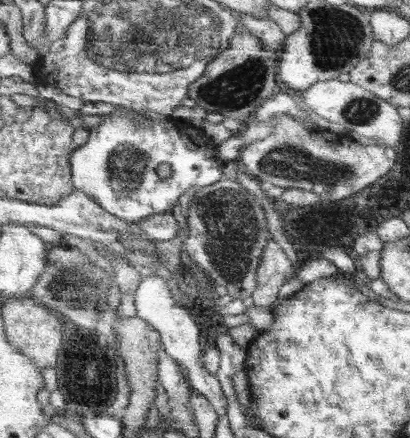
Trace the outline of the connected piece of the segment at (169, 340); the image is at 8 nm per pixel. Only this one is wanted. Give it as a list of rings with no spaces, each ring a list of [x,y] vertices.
[[[151,274],[144,280],[137,290],[134,304],[137,307],[137,317],[150,323],[161,334],[162,345],[168,355],[172,356],[183,368],[186,369],[187,378],[192,389],[206,397],[215,406],[216,413],[226,415],[228,413],[228,397],[222,391],[222,385],[218,377],[206,369],[202,355],[202,343],[200,343],[200,325],[196,321],[196,315],[189,306],[176,303],[175,292],[171,283],[164,281],[159,275]]]

